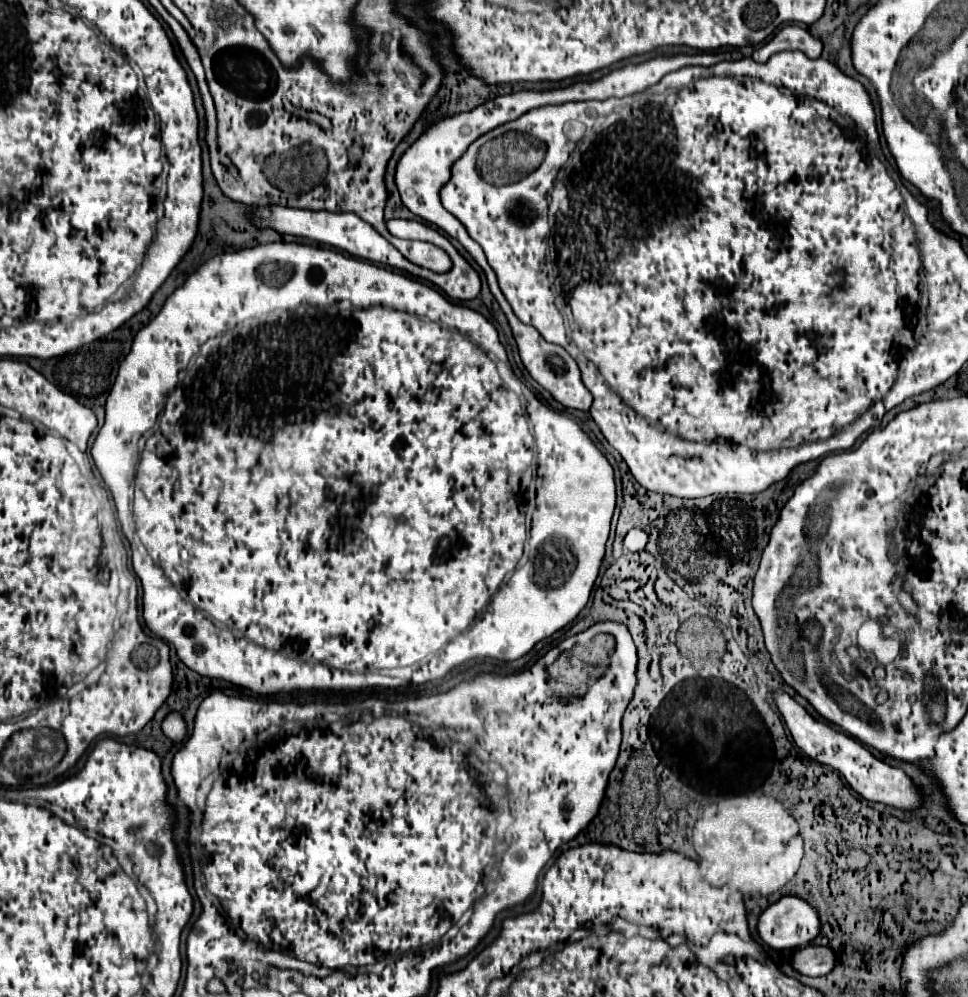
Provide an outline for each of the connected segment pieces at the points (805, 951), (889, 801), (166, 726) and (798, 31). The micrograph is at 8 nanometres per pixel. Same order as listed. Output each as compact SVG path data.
M806 945L792 953L790 965L800 975L820 977L820 975L826 975L826 971L830 971L830 967L834 967L834 953L830 951L830 947Z
M774 693L774 701L792 733L794 743L814 761L832 767L834 771L838 771L848 783L850 787L862 795L868 801L878 801L884 805L892 805L896 809L916 809L920 805L920 793L918 789L912 785L912 781L908 779L908 775L902 769L890 767L886 763L882 763L880 759L876 759L866 747L862 747L856 739L852 739L850 735L844 735L842 731L836 731L832 727L828 727L826 723L816 721L802 705L798 705L790 695L786 693Z
M170 713L164 723L162 723L162 731L166 737L170 737L172 741L182 741L186 737L186 725L180 713Z
M788 25L778 35L774 35L768 43L756 49L756 61L766 63L774 53L780 53L780 51L802 51L810 59L816 59L822 53L822 43L820 39L812 37L806 29L798 25Z

